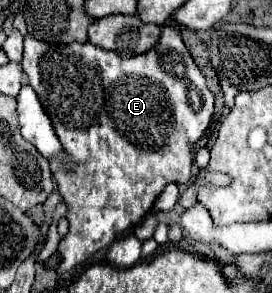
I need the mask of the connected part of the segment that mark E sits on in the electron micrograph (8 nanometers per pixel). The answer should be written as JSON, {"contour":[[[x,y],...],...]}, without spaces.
{"contour":[[[175,22],[161,26],[157,46],[131,58],[121,58],[119,54],[103,50],[91,42],[51,46],[27,36],[21,68],[27,82],[35,88],[47,116],[51,118],[63,152],[73,166],[67,170],[61,166],[61,162],[51,160],[51,172],[65,204],[69,206],[69,232],[57,246],[59,254],[63,256],[59,272],[67,272],[93,256],[97,250],[109,246],[115,236],[123,234],[127,228],[137,226],[137,222],[153,210],[153,204],[165,184],[189,184],[193,166],[191,150],[211,122],[213,94],[209,92],[201,70],[183,44]]]}

